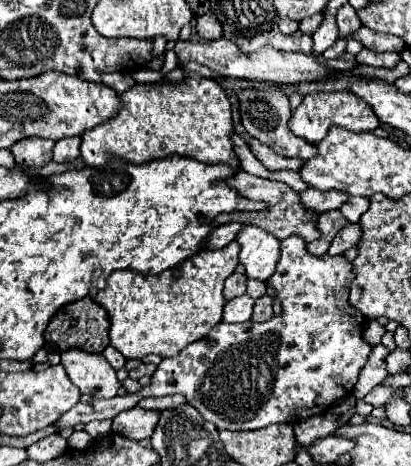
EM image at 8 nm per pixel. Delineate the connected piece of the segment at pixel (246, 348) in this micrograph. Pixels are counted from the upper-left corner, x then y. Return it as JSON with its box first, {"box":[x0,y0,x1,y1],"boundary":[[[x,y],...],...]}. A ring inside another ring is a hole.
{"box":[57,236,371,430],"boundary":[[[291,236],[283,240],[277,272],[269,280],[281,303],[282,313],[279,316],[269,318],[267,322],[219,322],[205,338],[187,346],[179,356],[163,358],[155,374],[151,376],[151,384],[143,386],[137,394],[115,396],[109,400],[93,398],[87,404],[79,402],[57,420],[59,428],[113,418],[115,414],[137,406],[137,402],[141,402],[143,398],[167,394],[183,394],[187,402],[191,402],[191,406],[195,406],[207,422],[213,422],[217,426],[217,430],[257,430],[275,422],[291,424],[311,418],[315,414],[323,414],[337,400],[353,392],[359,372],[363,370],[371,354],[371,346],[361,336],[367,318],[349,304],[351,278],[353,266],[349,260],[345,260],[345,256],[325,254],[323,258],[315,258],[305,250],[305,242],[301,238]]]}

